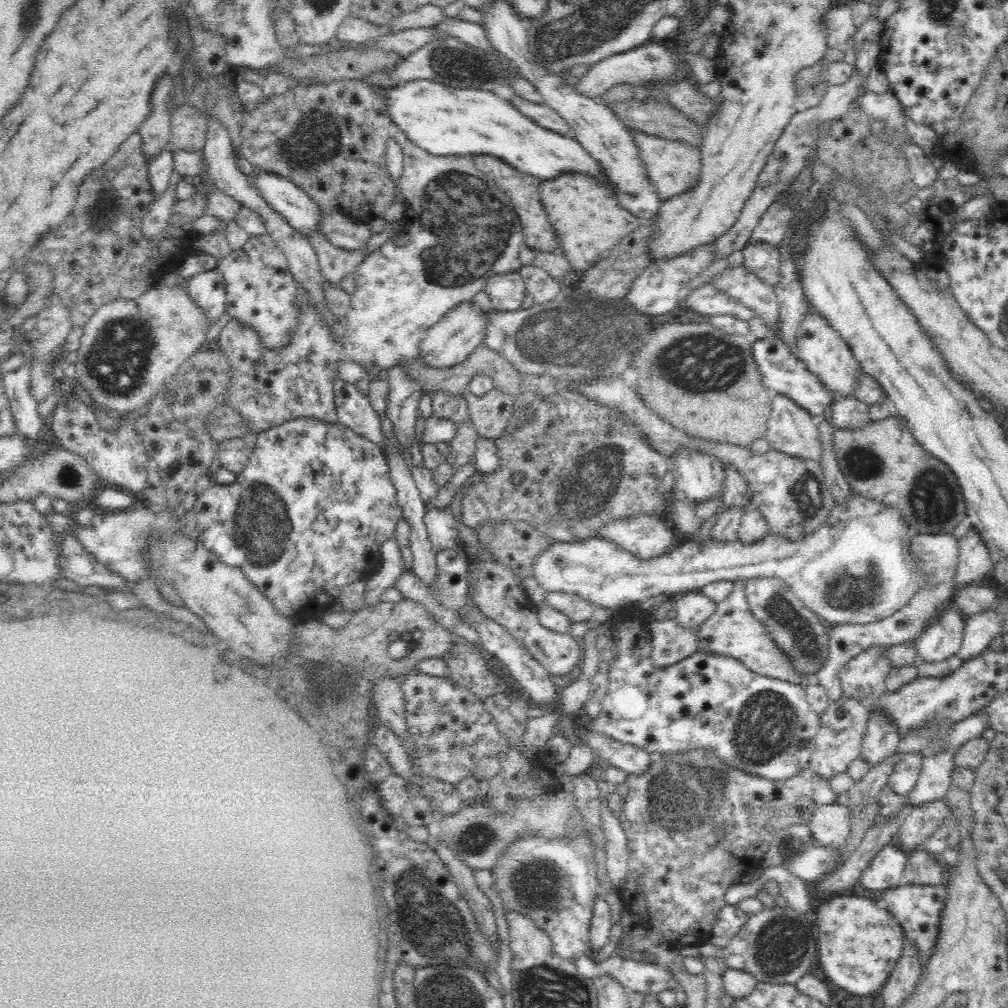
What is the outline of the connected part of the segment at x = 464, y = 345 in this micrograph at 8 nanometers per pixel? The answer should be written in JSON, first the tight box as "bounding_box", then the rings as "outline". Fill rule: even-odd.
{"bounding_box":[419,302,487,368],"outline":[[[462,302],[460,306],[452,308],[450,312],[431,326],[424,334],[419,347],[419,358],[431,367],[450,368],[464,362],[472,352],[484,344],[486,335],[487,314],[476,312],[472,302]]]}

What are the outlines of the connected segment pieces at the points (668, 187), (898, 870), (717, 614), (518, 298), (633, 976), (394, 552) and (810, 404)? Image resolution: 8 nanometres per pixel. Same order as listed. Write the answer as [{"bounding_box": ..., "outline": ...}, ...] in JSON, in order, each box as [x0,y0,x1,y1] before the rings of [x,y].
[{"bounding_box":[627,128,701,202],"outline":[[[627,128],[638,147],[638,154],[650,179],[652,188],[660,202],[689,191],[699,181],[701,171],[701,149],[679,140],[668,140],[653,134]]]},{"bounding_box":[859,841,908,890],"outline":[[[896,841],[883,846],[863,870],[859,886],[868,890],[886,890],[903,883],[907,856],[908,853],[905,853]]]},{"bounding_box":[696,579,810,684],"outline":[[[738,579],[728,597],[717,602],[714,614],[696,628],[698,635],[698,652],[708,651],[720,655],[728,655],[744,663],[752,672],[767,677],[784,679],[790,683],[806,684],[810,675],[798,673],[784,651],[778,649],[764,623],[757,621],[750,610],[744,592],[745,581]]]},{"bounding_box":[484,271,526,311],"outline":[[[518,271],[492,276],[484,288],[485,294],[496,311],[518,311],[522,309],[526,284]]]},{"bounding_box":[573,954,679,994],"outline":[[[590,954],[577,956],[573,964],[578,974],[595,979],[601,974],[610,974],[627,992],[642,992],[642,994],[658,994],[658,992],[679,987],[675,977],[668,971],[662,970],[657,962],[650,963],[622,958],[612,954],[605,961],[596,963]]]},{"bounding_box":[365,537,404,608],"outline":[[[396,537],[388,538],[381,546],[382,562],[369,578],[365,580],[365,604],[366,608],[380,602],[380,595],[387,588],[394,587],[404,569],[402,550],[396,541]]]},{"bounding_box":[752,335,835,422],"outline":[[[779,335],[772,339],[752,339],[752,344],[753,356],[758,363],[760,377],[762,377],[762,385],[773,395],[784,394],[784,396],[800,405],[801,408],[804,408],[815,420],[822,422],[824,410],[829,408],[835,397],[831,396],[831,392],[824,388],[816,374],[812,374],[808,370],[806,363],[798,358],[795,351],[786,345]]]}]

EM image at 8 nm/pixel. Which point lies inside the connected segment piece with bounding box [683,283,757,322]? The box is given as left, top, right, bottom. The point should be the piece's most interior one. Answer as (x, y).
(707, 300)

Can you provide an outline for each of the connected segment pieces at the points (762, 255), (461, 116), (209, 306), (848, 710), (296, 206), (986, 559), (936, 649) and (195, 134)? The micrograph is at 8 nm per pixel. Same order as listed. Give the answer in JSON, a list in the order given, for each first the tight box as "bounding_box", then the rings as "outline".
[{"bounding_box":[741,240,781,285],"outline":[[[751,240],[741,250],[745,268],[760,278],[762,283],[776,285],[781,280],[778,246]]]},{"bounding_box":[384,79,604,180],"outline":[[[413,79],[404,86],[396,86],[384,91],[385,110],[388,118],[416,146],[436,156],[454,154],[488,154],[501,159],[520,172],[528,172],[540,180],[554,178],[562,172],[578,172],[588,174],[594,179],[604,180],[600,165],[590,153],[569,135],[562,135],[536,124],[531,118],[520,112],[508,99],[500,98],[494,92],[478,90],[478,88],[452,88],[444,86],[438,80]]]},{"bounding_box":[187,268,227,324],"outline":[[[217,268],[194,274],[189,281],[187,294],[212,324],[220,320],[227,308],[224,275]]]},{"bounding_box":[808,697,874,780],"outline":[[[846,697],[829,701],[828,708],[821,713],[820,728],[815,734],[815,752],[808,767],[817,776],[832,780],[836,774],[847,772],[848,766],[860,755],[861,742],[867,729],[874,698]]]},{"bounding_box":[250,171,322,236],"outline":[[[255,171],[255,177],[250,177],[251,184],[292,228],[304,236],[319,231],[322,210],[304,189],[288,177],[268,171]]]},{"bounding_box":[954,526,993,587],"outline":[[[972,526],[964,536],[958,539],[959,562],[954,575],[955,584],[958,587],[979,582],[993,569],[993,563],[989,556],[989,550],[980,536],[980,533]]]},{"bounding_box":[915,605,965,661],"outline":[[[953,605],[940,612],[937,622],[931,624],[915,641],[919,660],[941,661],[960,650],[965,629],[965,617]]]},{"bounding_box":[166,102,206,151],"outline":[[[188,102],[178,106],[174,112],[171,113],[171,136],[166,146],[166,149],[202,151],[206,140],[206,118],[200,116],[192,104]]]}]

